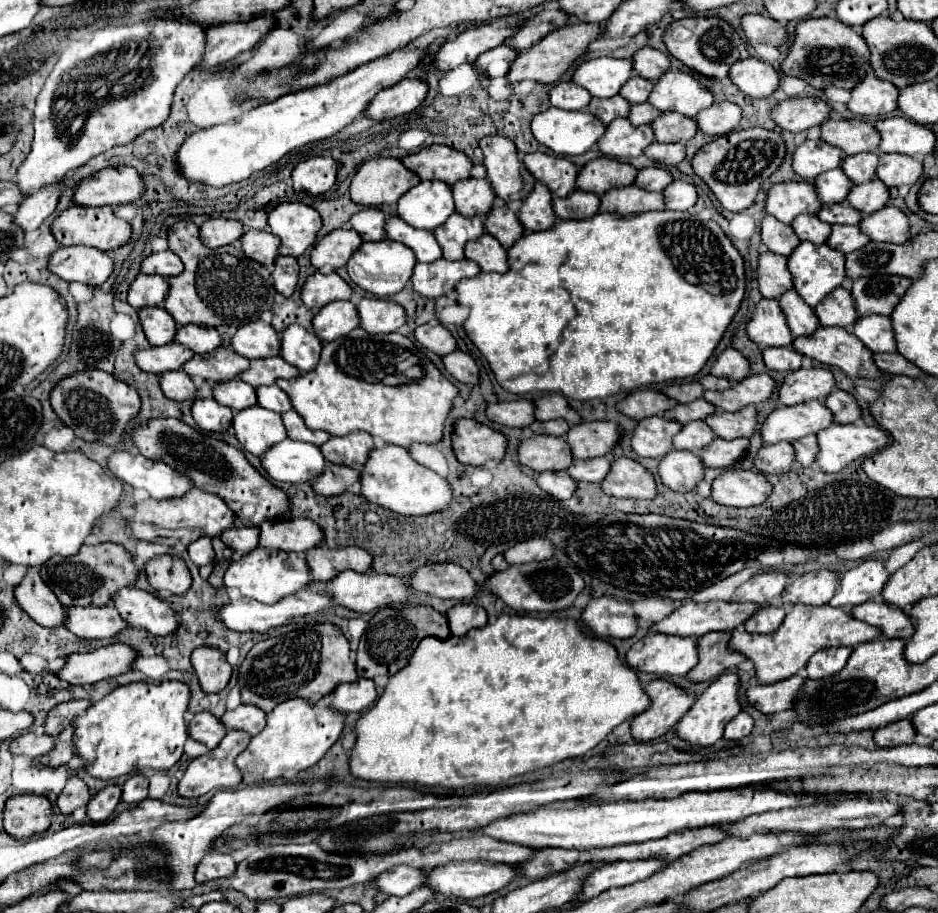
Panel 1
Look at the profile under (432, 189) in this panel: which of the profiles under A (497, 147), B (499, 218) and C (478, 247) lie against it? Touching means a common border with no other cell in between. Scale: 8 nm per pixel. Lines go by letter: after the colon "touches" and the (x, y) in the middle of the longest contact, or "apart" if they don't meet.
A: apart
B: apart
C: apart

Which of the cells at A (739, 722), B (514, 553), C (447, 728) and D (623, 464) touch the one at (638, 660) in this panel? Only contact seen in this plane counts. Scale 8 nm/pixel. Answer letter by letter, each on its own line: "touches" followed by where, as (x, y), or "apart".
A: apart
B: apart
C: touches (629, 665)
D: apart

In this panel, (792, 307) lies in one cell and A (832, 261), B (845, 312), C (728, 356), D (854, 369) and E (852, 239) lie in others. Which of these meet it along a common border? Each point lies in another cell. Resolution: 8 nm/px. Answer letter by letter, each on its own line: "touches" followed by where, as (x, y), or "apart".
A: touches (802, 299)
B: touches (816, 316)
C: apart
D: touches (809, 334)
E: apart

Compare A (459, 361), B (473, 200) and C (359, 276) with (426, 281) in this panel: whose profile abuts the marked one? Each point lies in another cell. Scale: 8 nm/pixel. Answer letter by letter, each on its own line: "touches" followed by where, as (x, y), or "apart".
A: apart
B: apart
C: touches (412, 271)

